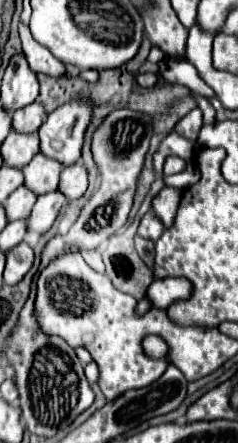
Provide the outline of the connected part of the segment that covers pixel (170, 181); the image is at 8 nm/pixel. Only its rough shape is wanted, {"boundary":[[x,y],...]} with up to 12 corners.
{"boundary":[[194,163],[188,169],[164,177],[166,187],[186,189],[198,181]]}

